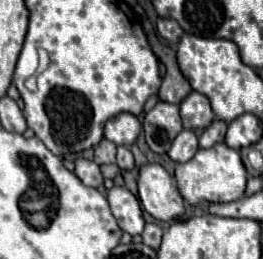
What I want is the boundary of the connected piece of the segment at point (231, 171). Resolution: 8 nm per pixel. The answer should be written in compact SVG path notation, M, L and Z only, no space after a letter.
M225 143L213 145L209 149L199 149L193 159L187 163L179 163L175 167L175 179L179 193L189 205L209 205L209 203L219 203L219 201L237 201L245 193L245 183L247 183L247 171L243 167L239 151L227 147Z

